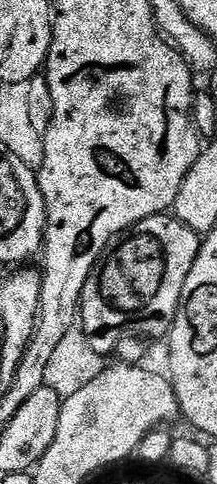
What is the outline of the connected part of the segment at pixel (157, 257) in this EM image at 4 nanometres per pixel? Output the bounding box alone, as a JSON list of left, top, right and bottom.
[79,213,200,356]

